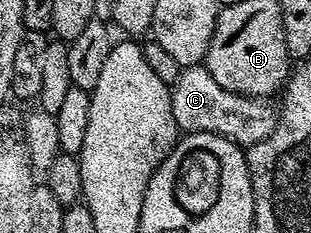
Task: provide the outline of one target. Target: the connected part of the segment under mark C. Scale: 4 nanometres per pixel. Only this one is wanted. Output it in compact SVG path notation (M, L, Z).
M196 65L194 67L182 68L177 77L177 81L170 84L171 104L173 105L173 121L179 126L183 133L213 133L226 139L232 139L240 147L246 149L252 147L257 141L265 141L269 133L273 133L277 122L276 108L271 108L267 101L260 101L255 97L244 97L235 95L232 91L221 89L217 81L209 73L206 65Z

